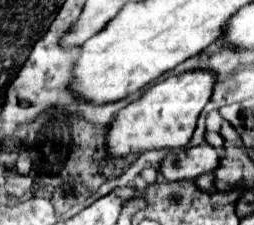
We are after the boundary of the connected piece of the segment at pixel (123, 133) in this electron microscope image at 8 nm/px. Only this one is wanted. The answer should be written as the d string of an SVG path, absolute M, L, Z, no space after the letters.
M198 68L182 72L180 76L168 76L150 86L142 98L128 104L118 112L108 132L108 152L114 156L126 156L130 152L142 152L150 148L182 148L190 142L196 128L196 120L202 108L208 104L218 74L210 68Z

